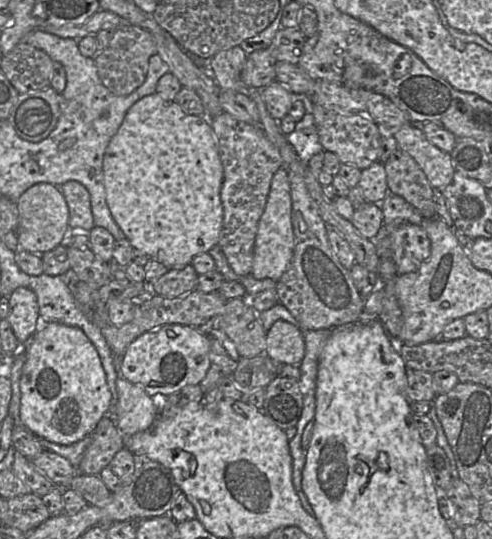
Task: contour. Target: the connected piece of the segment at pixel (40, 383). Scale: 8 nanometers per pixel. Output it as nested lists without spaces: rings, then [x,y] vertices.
[[[48,323],[25,343],[27,360],[20,382],[20,420],[37,437],[71,445],[91,434],[109,411],[111,391],[100,355],[78,327]]]

